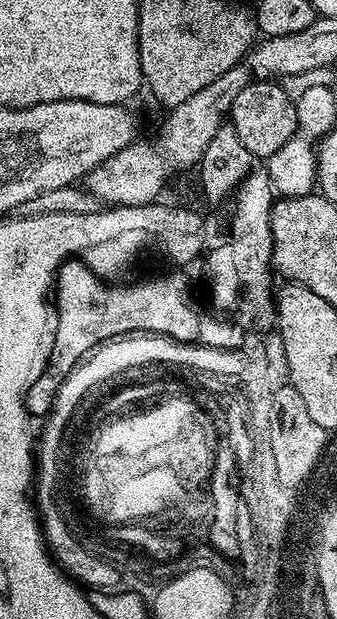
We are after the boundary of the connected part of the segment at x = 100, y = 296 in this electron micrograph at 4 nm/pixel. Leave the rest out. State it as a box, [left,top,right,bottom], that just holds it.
[26,258,202,417]

